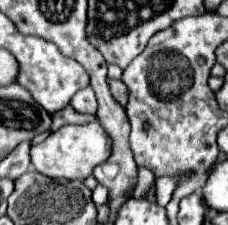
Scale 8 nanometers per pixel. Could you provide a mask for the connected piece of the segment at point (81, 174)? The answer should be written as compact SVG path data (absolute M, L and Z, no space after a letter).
M95 120L81 126L63 126L47 140L31 148L31 164L37 172L49 178L67 178L67 180L85 180L93 174L95 166L109 160L111 156L111 138L105 128Z

